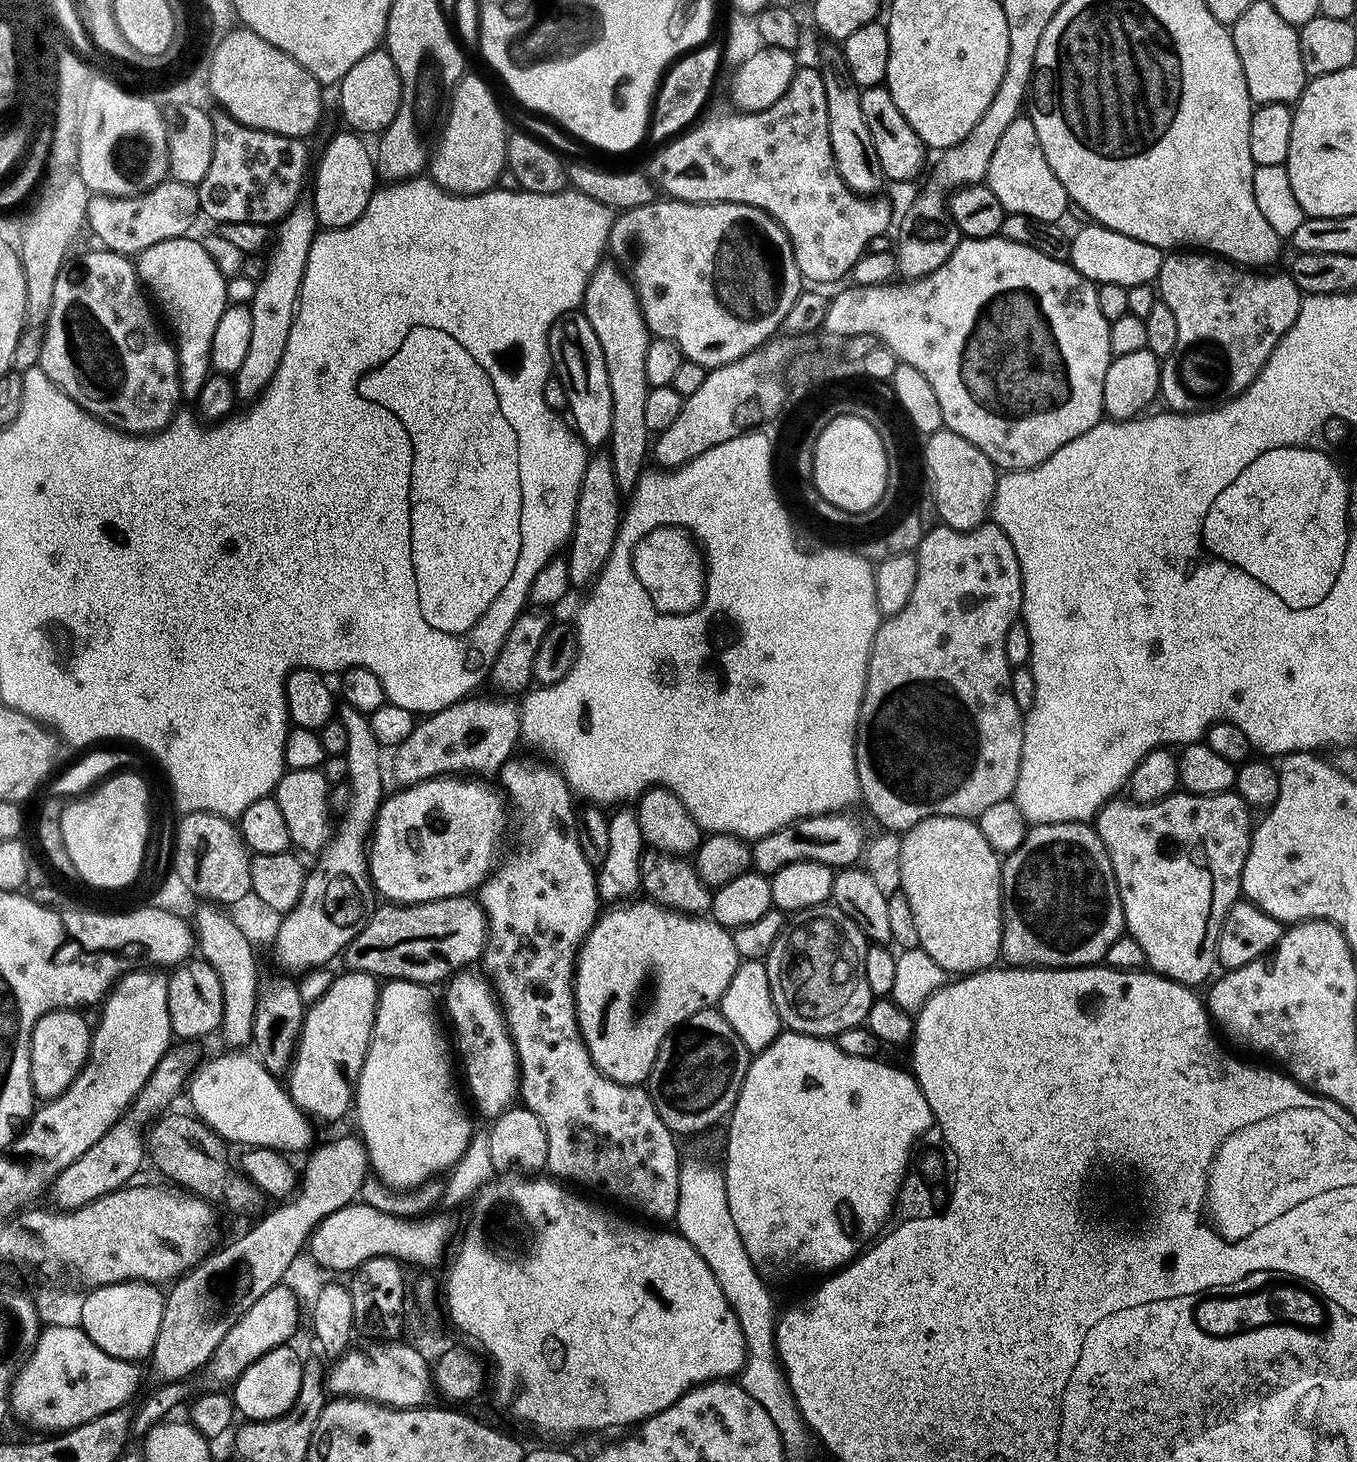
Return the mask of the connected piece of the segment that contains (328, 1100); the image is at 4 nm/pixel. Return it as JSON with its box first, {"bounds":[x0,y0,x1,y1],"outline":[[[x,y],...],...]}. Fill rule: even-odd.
{"bounds":[286,970,378,1122],"outline":[[[351,970],[345,971],[345,976],[340,976],[320,997],[316,1000],[316,1005],[309,1007],[304,1014],[304,1026],[300,1030],[300,1038],[296,1042],[296,1051],[292,1054],[292,1060],[290,1067],[286,1073],[286,1091],[291,1096],[292,1101],[304,1111],[305,1116],[311,1118],[313,1121],[319,1122],[319,1120],[336,1120],[344,1111],[349,1111],[350,1105],[354,1100],[354,1088],[353,1081],[359,1076],[362,1066],[364,1065],[364,1059],[366,1058],[366,1050],[368,1049],[368,1043],[372,1037],[372,1027],[376,1021],[376,997],[378,995],[378,980],[377,977],[366,974],[365,972],[353,972]]]}

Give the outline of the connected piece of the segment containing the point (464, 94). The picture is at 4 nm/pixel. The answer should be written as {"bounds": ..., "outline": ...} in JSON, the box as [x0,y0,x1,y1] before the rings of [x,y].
{"bounds":[430,74,510,196],"outline":[[[466,74],[456,83],[452,99],[448,102],[448,118],[444,122],[444,130],[434,144],[430,161],[430,176],[438,187],[445,192],[453,192],[455,196],[473,196],[483,192],[491,192],[501,183],[500,175],[505,175],[508,163],[508,137],[510,127],[504,121],[504,112],[492,93],[492,88],[480,76]]]}

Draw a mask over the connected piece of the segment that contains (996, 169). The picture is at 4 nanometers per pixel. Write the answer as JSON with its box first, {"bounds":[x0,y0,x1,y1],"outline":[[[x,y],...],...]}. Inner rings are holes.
{"bounds":[986,114,1070,222],"outline":[[[1028,114],[1016,116],[1006,134],[1002,134],[994,149],[994,158],[990,158],[986,183],[998,202],[1002,202],[1005,213],[1017,212],[1030,218],[1060,222],[1064,211],[1070,208],[1068,191],[1058,182],[1054,170],[1050,170],[1050,162],[1046,162],[1046,154],[1042,154],[1042,142],[1038,142],[1038,130],[1034,130],[1034,122]]]}

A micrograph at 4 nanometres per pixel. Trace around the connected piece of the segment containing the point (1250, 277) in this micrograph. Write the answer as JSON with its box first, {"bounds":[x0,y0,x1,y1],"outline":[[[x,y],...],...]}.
{"bounds":[1154,250,1302,412],"outline":[[[1176,250],[1171,254],[1165,255],[1162,266],[1160,267],[1160,273],[1156,275],[1154,284],[1158,289],[1159,299],[1166,306],[1170,306],[1170,314],[1174,314],[1174,319],[1178,325],[1178,342],[1174,342],[1174,350],[1169,356],[1163,357],[1160,365],[1160,396],[1162,400],[1168,403],[1165,405],[1171,411],[1207,412],[1209,408],[1225,404],[1227,400],[1232,400],[1238,394],[1242,394],[1246,390],[1246,386],[1250,386],[1250,382],[1254,382],[1254,378],[1262,370],[1266,358],[1270,358],[1274,346],[1278,346],[1278,342],[1284,337],[1286,330],[1290,330],[1294,318],[1298,318],[1298,310],[1300,309],[1302,299],[1301,290],[1294,283],[1291,275],[1264,275],[1268,274],[1260,270],[1249,270],[1241,265],[1232,263],[1231,260],[1225,260],[1223,256],[1209,254],[1203,250]]]}

